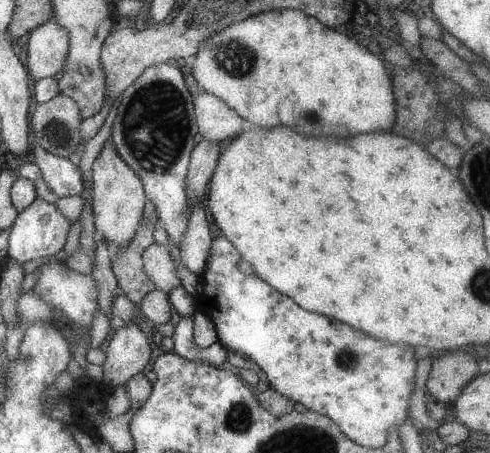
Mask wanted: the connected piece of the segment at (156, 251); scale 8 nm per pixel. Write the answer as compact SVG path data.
M152 243L144 249L141 258L142 270L154 284L154 289L168 293L172 288L181 285L174 261L169 256L167 244Z

